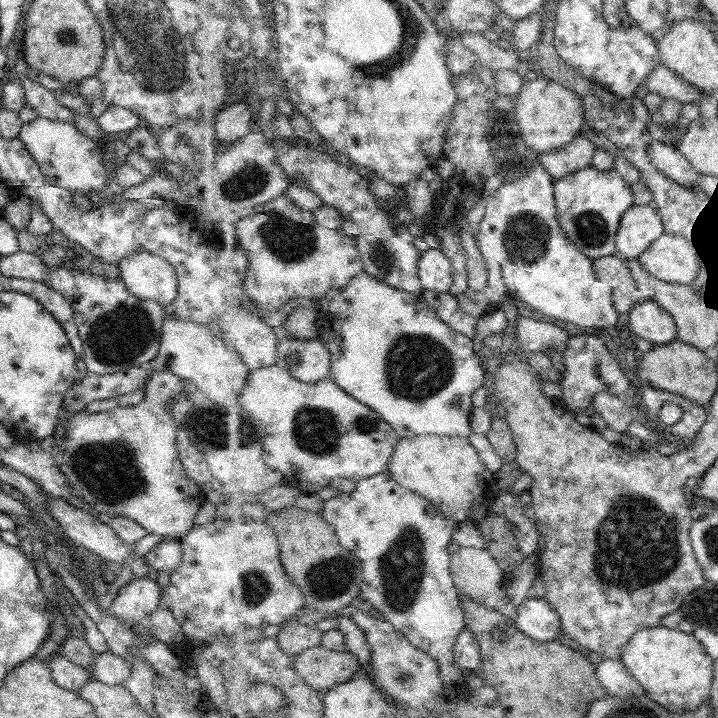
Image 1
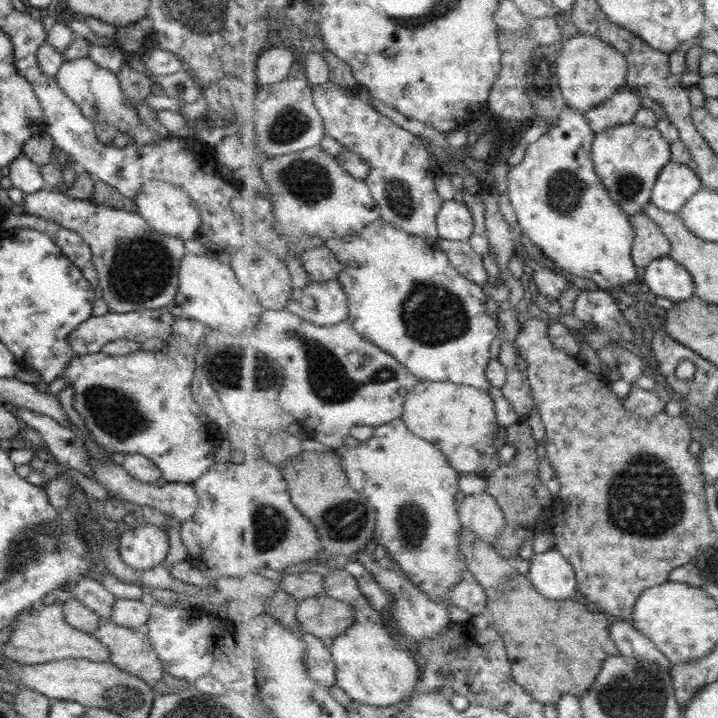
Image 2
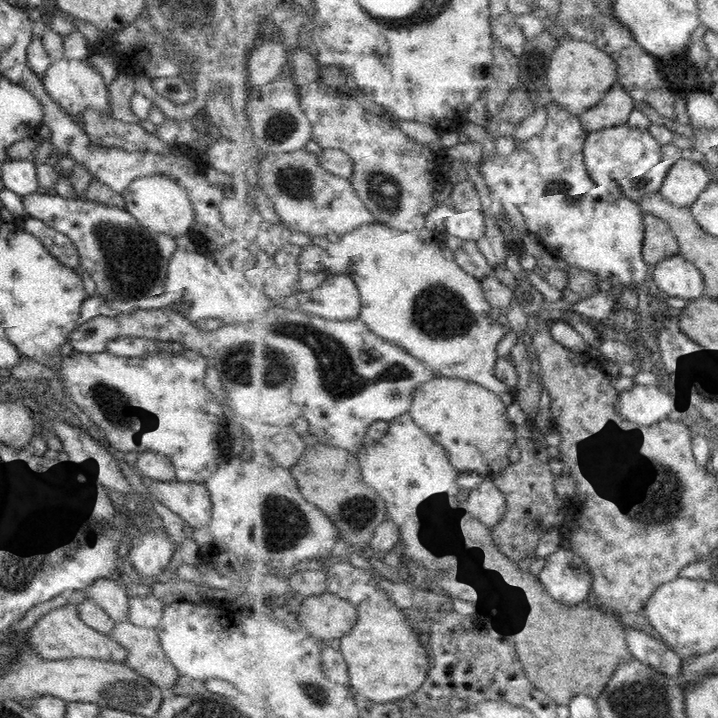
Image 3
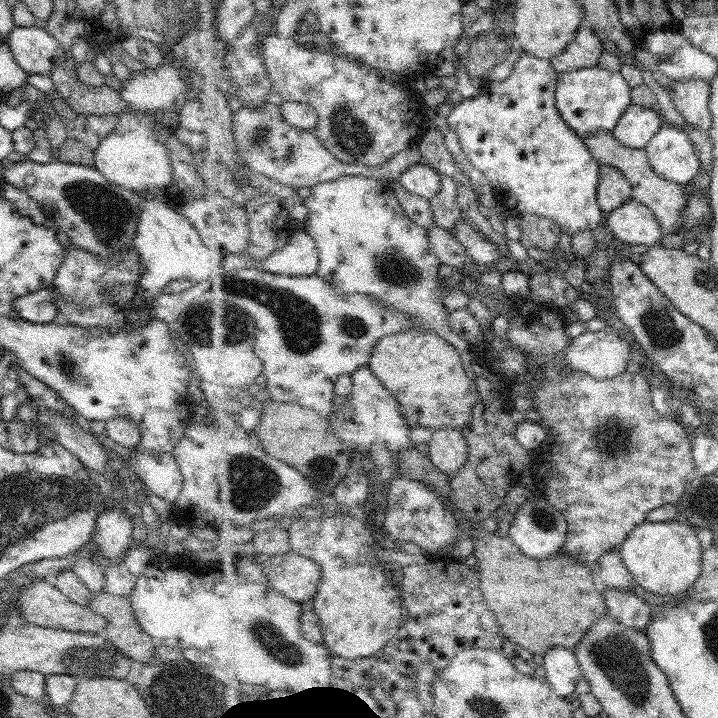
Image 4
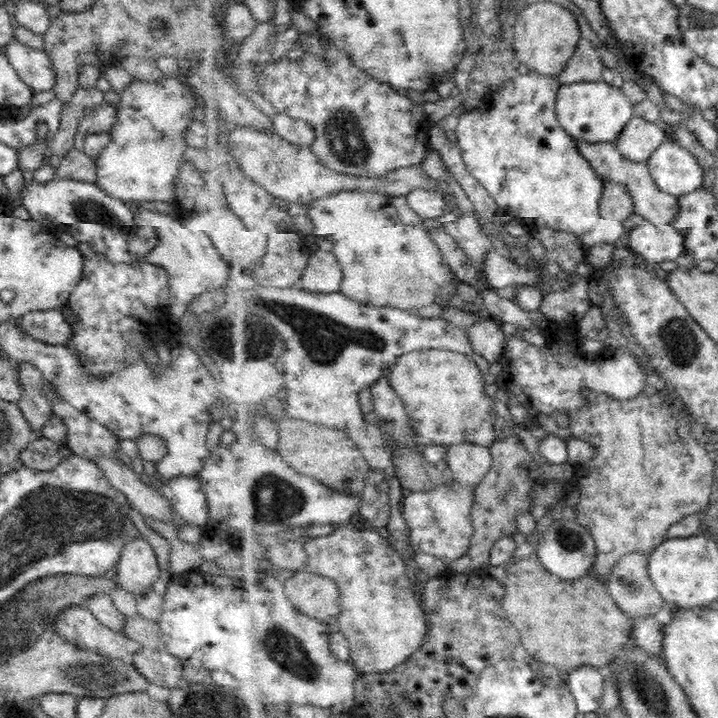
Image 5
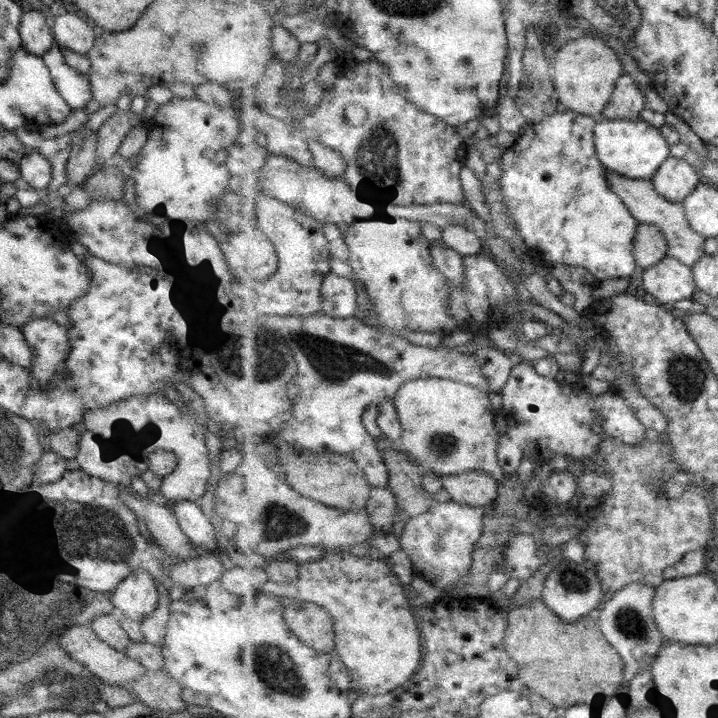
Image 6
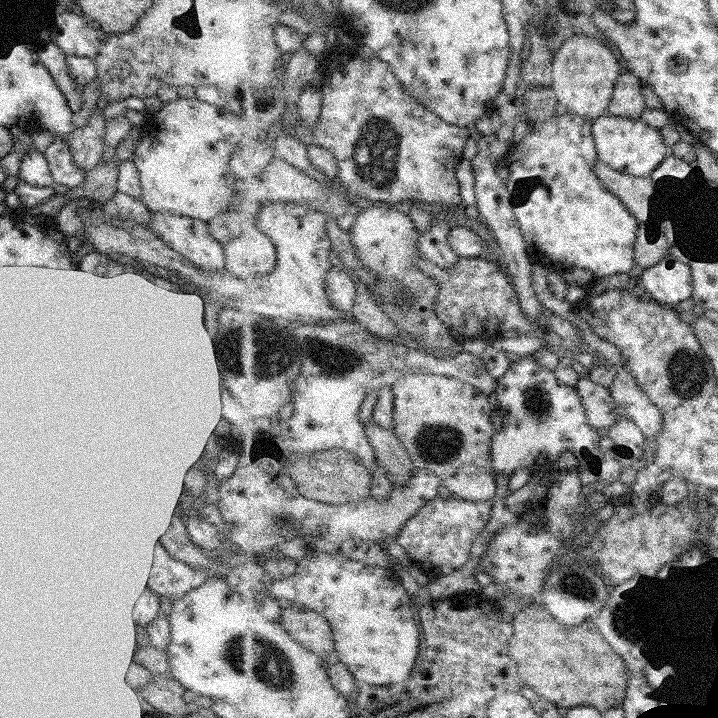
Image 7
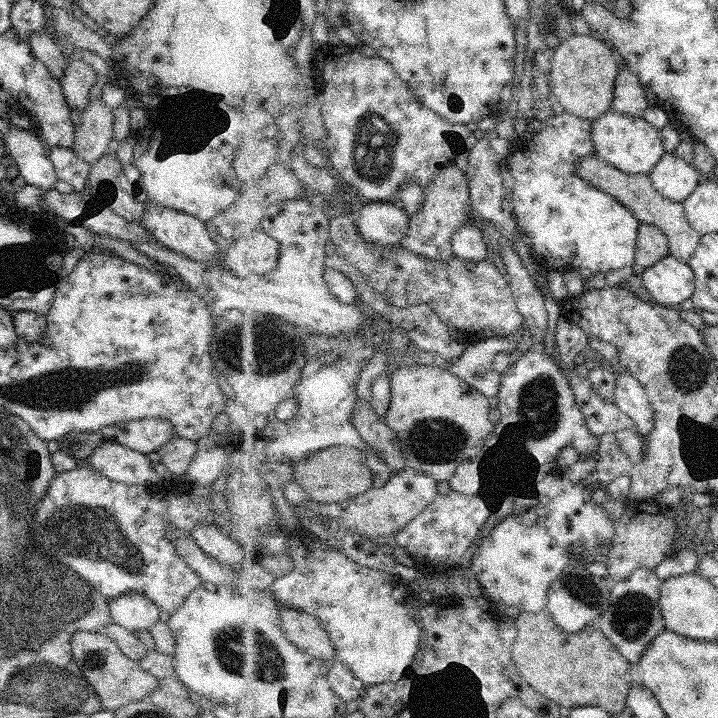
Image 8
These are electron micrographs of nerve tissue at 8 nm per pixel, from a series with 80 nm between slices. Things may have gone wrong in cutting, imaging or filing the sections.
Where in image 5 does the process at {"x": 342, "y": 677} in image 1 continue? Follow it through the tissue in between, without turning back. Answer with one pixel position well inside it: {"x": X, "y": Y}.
{"x": 319, "y": 598}

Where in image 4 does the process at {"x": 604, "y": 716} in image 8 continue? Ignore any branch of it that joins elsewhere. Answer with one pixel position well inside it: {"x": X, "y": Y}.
{"x": 562, "y": 667}

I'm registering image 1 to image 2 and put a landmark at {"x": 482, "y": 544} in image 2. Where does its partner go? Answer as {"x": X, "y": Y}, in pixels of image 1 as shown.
{"x": 472, "y": 594}

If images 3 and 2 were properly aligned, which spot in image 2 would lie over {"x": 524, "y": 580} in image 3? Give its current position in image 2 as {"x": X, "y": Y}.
{"x": 514, "y": 582}

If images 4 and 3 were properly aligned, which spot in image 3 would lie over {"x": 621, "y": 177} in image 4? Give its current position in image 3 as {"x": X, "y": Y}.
{"x": 667, "y": 231}

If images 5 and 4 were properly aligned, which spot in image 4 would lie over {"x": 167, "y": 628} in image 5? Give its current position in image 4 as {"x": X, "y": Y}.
{"x": 145, "y": 610}

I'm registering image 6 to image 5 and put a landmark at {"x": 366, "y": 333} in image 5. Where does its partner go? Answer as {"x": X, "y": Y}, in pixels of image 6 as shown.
{"x": 375, "y": 360}

